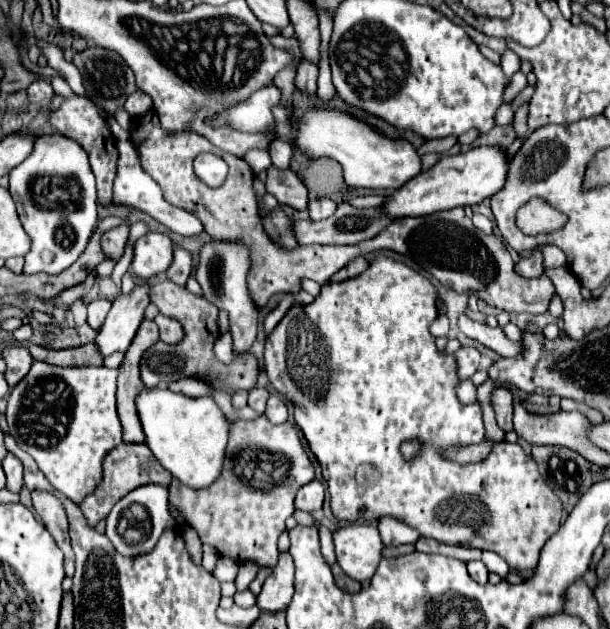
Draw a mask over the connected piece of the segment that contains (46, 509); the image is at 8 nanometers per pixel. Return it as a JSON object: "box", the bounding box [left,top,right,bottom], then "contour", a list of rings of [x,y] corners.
{"box":[32,490,74,578],"contour":[[[36,490],[32,492],[32,506],[36,514],[42,518],[42,524],[46,526],[46,530],[56,540],[58,548],[64,552],[64,570],[66,570],[66,576],[72,578],[74,576],[74,552],[70,546],[68,518],[66,518],[64,504],[54,494]]]}

